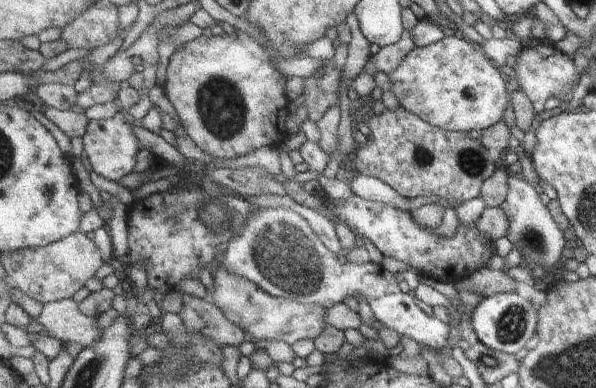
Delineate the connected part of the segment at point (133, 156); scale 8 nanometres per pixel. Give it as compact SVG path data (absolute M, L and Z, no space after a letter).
M126 112L117 113L112 119L90 121L83 138L86 156L97 174L110 181L119 182L130 175L137 164L137 154L141 149L139 138L131 130L130 118Z

